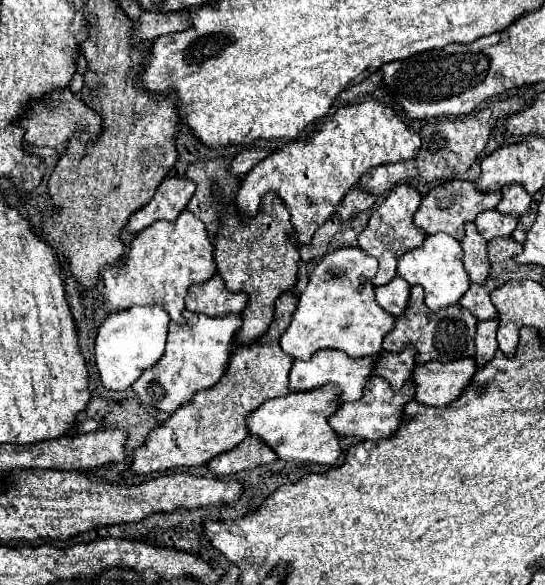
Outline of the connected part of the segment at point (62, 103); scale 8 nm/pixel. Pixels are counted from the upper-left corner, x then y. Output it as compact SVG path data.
M63 89L57 91L55 95L51 95L47 101L39 101L35 111L27 111L23 117L23 127L25 131L25 141L35 145L35 147L55 147L61 149L69 143L69 139L73 139L77 135L77 139L81 143L95 143L101 135L101 117L99 113L95 113L93 109L89 109L79 95L75 95L71 89Z

